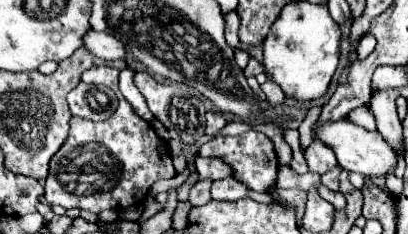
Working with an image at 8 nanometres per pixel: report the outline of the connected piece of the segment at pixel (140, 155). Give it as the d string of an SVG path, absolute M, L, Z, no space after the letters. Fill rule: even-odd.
M91 67L83 73L83 81L107 83L107 87L111 87L119 97L119 107L103 123L81 117L71 119L69 137L51 159L49 177L45 181L45 199L47 203L61 205L63 209L77 207L93 213L101 213L105 209L121 211L141 203L157 179L175 177L173 159L167 143L157 137L155 129L143 121L121 95L117 87L119 69Z

